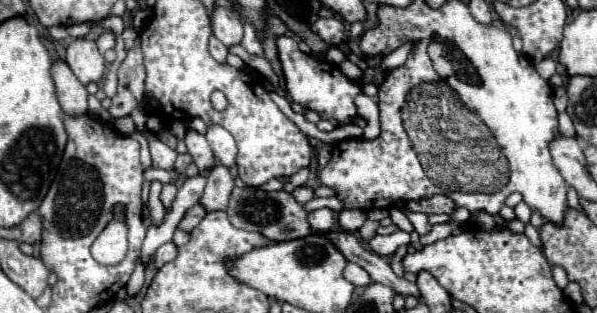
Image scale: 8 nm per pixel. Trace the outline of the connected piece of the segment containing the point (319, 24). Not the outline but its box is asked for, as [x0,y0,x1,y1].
[311,17,345,45]

